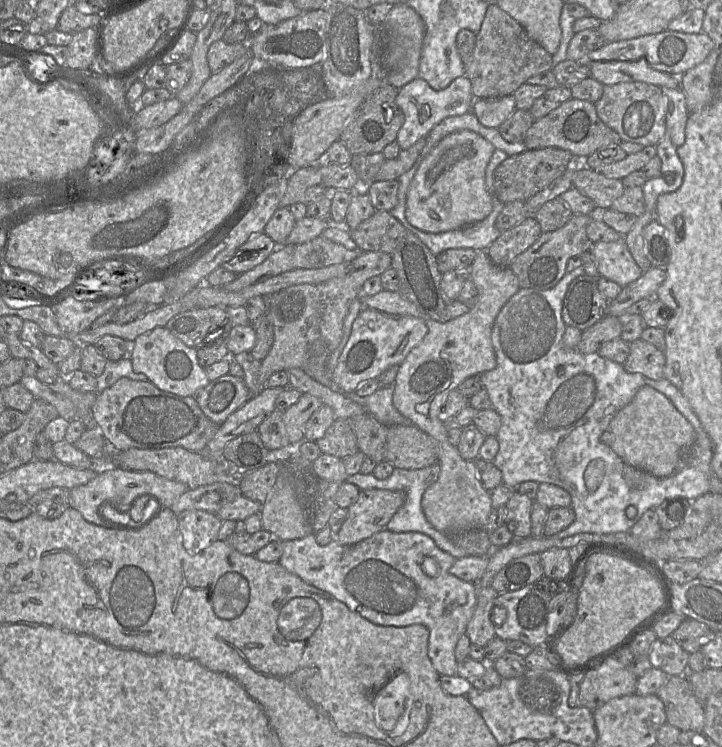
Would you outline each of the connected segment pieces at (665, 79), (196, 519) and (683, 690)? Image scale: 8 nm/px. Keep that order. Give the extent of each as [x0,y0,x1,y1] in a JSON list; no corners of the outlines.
[[588,60,680,88],[177,510,222,554],[657,675,704,731]]

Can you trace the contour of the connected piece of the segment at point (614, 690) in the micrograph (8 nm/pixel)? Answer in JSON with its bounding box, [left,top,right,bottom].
[580,659,637,711]

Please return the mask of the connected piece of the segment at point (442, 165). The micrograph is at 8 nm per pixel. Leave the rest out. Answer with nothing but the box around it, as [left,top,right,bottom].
[407,130,495,233]

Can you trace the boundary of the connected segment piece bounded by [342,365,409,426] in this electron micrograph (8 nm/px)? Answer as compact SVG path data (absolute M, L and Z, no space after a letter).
M394 365L380 374L377 378L380 382L380 388L369 396L360 397L355 392L342 393L352 401L363 406L367 410L367 413L374 416L383 425L409 424L409 421L393 404L393 383L396 379L398 369L399 365Z

